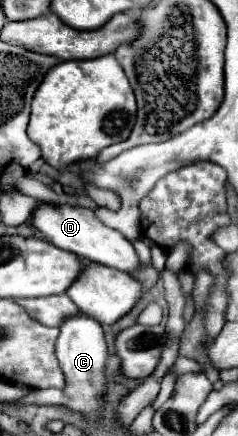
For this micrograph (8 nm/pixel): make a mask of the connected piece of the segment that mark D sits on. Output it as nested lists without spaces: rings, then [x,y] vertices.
[[[39,205],[33,213],[33,227],[37,227],[49,243],[69,253],[81,253],[83,259],[103,263],[113,269],[121,269],[125,273],[135,273],[141,269],[141,259],[133,245],[117,231],[103,225],[91,209],[71,207],[71,205]]]

